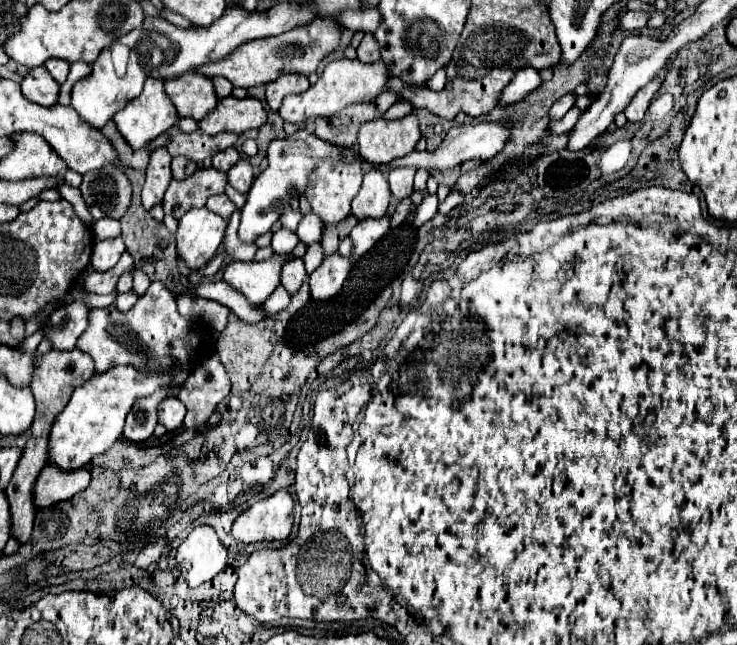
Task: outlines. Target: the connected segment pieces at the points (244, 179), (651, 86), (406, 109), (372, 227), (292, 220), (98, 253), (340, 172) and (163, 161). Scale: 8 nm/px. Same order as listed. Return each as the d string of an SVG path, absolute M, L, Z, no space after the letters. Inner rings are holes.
M244 159L238 161L226 175L228 175L230 185L232 185L238 193L246 195L246 193L250 191L250 185L252 185L252 181L254 181L254 173L252 173L252 167L250 167L248 161L244 161Z
M652 79L648 85L644 85L644 87L638 91L638 95L632 99L632 103L630 103L630 105L626 107L626 111L624 111L626 117L628 117L628 121L636 123L636 121L642 121L642 119L644 119L646 109L648 109L648 105L650 105L652 97L660 91L662 83L664 83L664 79Z
M400 101L398 105L392 105L386 113L384 113L384 117L386 119L402 119L402 117L406 117L406 115L410 115L412 113L412 105L408 103L408 101Z
M384 215L380 219L368 217L368 219L358 221L358 225L350 233L350 237L354 241L354 255L350 261L356 261L364 253L368 253L376 245L376 241L390 231L390 219L392 219L390 215Z
M290 211L290 213L284 213L284 217L280 219L280 223L284 225L284 229L296 233L300 219L302 219L302 213L300 213L300 211Z
M120 237L108 239L108 241L96 241L96 245L94 245L94 257L92 257L90 265L98 273L110 271L118 263L118 259L120 259L122 253L124 253L124 241Z
M322 165L322 169L310 177L310 189L306 197L312 205L312 211L322 219L324 225L336 225L350 215L350 203L362 185L362 175L364 173L358 169L358 165L348 165L346 169L342 169L342 165Z
M158 147L150 153L150 163L146 169L146 183L142 189L142 205L150 211L152 205L162 203L164 191L168 187L168 183L172 181L172 173L170 173L170 153L166 151L166 147Z

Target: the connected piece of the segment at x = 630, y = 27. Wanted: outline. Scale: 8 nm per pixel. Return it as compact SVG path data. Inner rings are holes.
M628 11L628 13L624 13L624 15L618 19L616 29L618 29L618 31L636 31L636 29L646 27L646 21L648 21L648 15L646 15L646 13Z

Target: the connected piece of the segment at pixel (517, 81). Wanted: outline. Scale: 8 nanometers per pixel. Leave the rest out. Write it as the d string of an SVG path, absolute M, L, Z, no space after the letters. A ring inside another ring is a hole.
M536 69L518 71L514 75L514 79L506 85L506 89L502 89L502 93L498 97L498 109L506 109L506 107L518 103L520 99L524 99L528 93L532 93L540 85L542 85L540 71L536 71Z

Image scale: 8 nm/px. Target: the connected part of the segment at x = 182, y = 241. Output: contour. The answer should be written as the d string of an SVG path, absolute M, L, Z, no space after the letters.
M206 207L190 209L176 231L176 253L190 269L202 269L222 243L228 219L210 213Z

